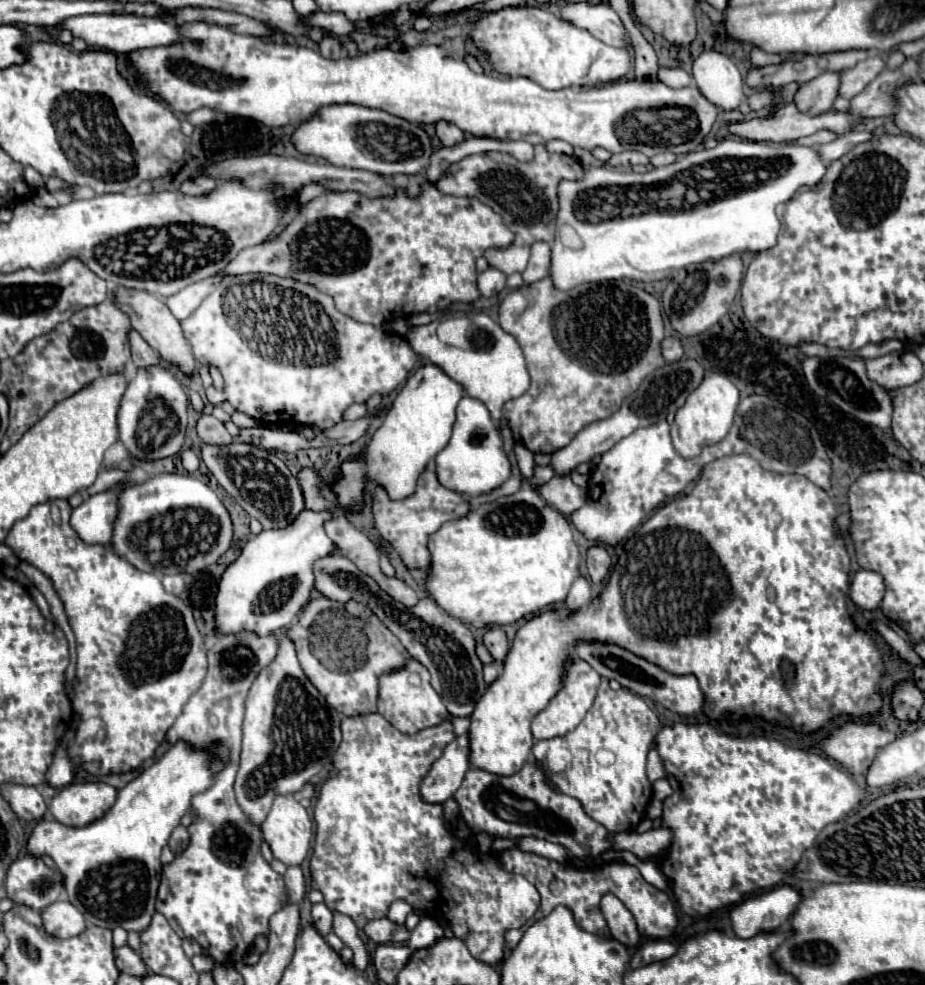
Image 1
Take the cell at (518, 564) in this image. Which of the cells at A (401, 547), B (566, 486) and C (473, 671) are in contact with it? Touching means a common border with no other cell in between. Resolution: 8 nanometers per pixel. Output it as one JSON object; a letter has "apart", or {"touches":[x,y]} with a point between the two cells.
{"A":{"touches":[435,532]},"B":{"touches":[549,504]},"C":{"touches":[447,611]}}

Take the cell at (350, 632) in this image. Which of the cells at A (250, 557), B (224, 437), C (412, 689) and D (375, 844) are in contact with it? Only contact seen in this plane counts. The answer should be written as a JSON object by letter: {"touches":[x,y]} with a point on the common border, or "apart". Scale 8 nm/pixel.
{"A":{"touches":[297,615]},"B":"apart","C":{"touches":[386,674]},"D":{"touches":[359,715]}}

